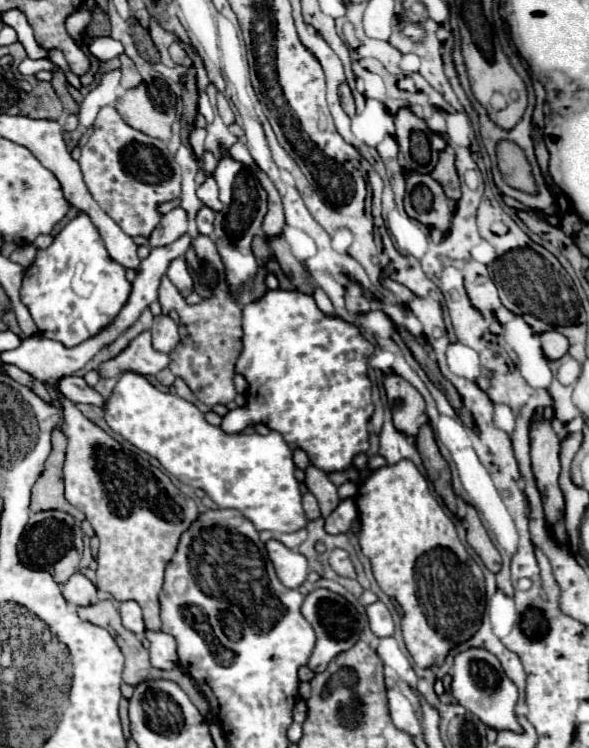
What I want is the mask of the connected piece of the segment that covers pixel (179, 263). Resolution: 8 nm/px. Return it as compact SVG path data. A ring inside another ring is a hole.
M183 257L175 259L175 261L169 265L167 277L169 277L171 283L179 289L179 293L183 293L183 297L187 297L187 295L193 291L193 279L191 279L191 275L189 275L189 269L187 269L187 263L185 263Z

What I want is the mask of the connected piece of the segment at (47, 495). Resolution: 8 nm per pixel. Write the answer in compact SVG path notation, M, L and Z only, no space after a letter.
M55 429L53 433L53 451L45 463L43 475L37 479L31 495L31 511L49 511L59 509L65 513L71 513L77 521L83 521L85 515L73 507L65 495L63 495L63 461L67 451L67 437L61 429Z

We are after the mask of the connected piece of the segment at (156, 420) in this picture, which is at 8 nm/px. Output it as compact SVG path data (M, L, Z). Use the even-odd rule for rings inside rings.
M131 371L123 373L113 387L103 413L115 433L161 461L173 477L195 489L203 489L221 509L241 511L255 529L289 533L307 525L299 481L293 475L293 453L277 431L269 435L225 435L223 429L207 423L193 403L159 391L147 377Z

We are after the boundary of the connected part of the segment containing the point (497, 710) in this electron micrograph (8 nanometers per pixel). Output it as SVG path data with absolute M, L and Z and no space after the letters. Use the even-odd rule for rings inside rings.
M469 647L455 655L453 667L451 667L451 695L463 705L467 711L477 715L485 725L493 729L513 729L521 731L521 725L515 717L515 703L517 703L517 687L515 683L505 675L501 669L499 659L493 653L487 653L487 649Z

